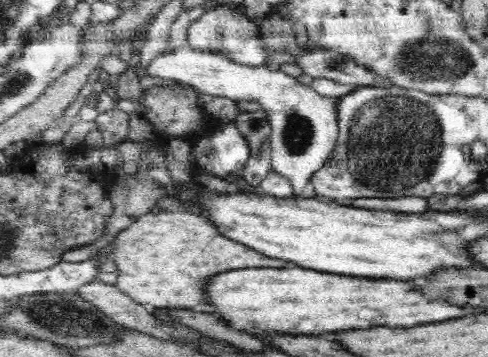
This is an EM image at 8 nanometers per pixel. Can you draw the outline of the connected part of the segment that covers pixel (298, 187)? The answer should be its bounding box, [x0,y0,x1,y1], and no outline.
[146,44,340,197]

